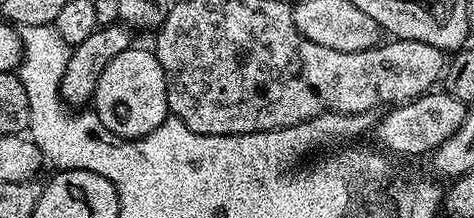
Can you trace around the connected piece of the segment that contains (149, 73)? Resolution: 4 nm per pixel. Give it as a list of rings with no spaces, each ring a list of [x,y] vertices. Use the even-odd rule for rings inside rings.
[[[130,46],[111,62],[99,74],[99,82],[95,86],[95,94],[91,101],[92,111],[97,113],[99,122],[107,126],[116,136],[124,140],[140,140],[142,136],[151,134],[170,115],[167,102],[167,86],[165,71],[157,61],[156,51]]]

